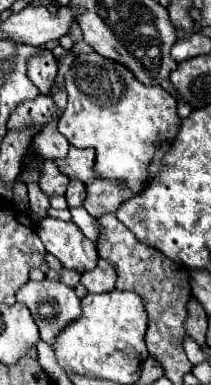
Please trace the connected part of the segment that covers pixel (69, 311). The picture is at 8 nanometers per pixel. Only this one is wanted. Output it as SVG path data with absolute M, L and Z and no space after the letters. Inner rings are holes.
M42 280L28 282L16 292L16 300L26 304L38 324L40 338L52 346L56 336L76 318L82 316L80 300L74 290L62 282Z

